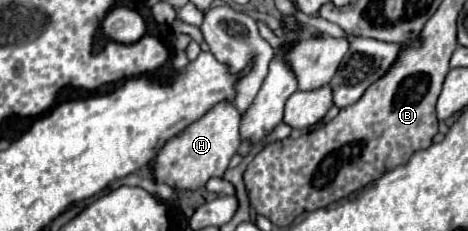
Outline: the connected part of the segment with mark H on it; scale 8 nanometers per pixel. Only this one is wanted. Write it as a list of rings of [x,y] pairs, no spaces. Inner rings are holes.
[[[219,103],[207,111],[199,121],[191,123],[181,135],[173,137],[157,155],[151,165],[151,177],[157,183],[165,183],[173,189],[195,191],[205,187],[211,177],[223,177],[231,157],[237,153],[239,137],[239,111],[231,103]]]

